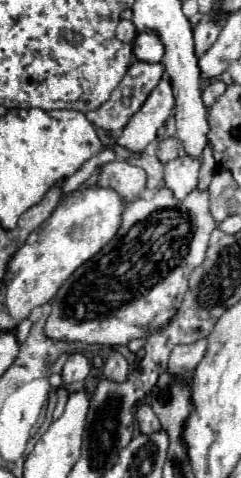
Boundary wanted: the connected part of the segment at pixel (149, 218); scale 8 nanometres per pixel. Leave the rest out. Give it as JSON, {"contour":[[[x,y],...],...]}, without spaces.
{"contour":[[[160,188],[152,198],[138,198],[126,204],[122,214],[122,226],[116,236],[86,264],[82,264],[52,298],[52,312],[46,320],[44,332],[52,340],[60,342],[84,342],[84,344],[104,344],[104,346],[128,346],[132,338],[146,338],[156,328],[168,324],[176,314],[186,290],[192,270],[202,264],[208,238],[216,228],[210,216],[208,190],[190,192],[186,200],[178,200],[170,188]]]}

